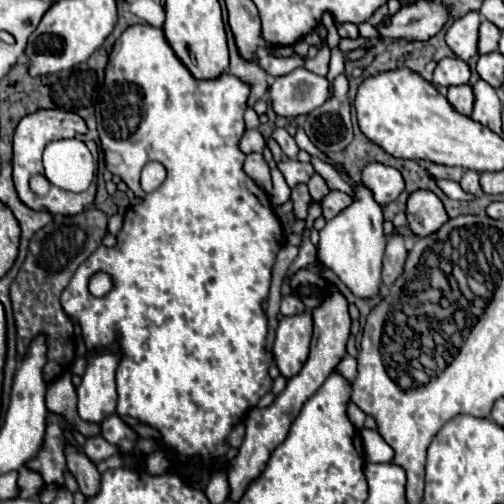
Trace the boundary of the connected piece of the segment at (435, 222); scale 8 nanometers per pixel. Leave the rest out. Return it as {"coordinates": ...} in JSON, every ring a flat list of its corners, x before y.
{"coordinates":[[414,192,406,208,408,224,416,236,434,234,446,220,446,210,434,192]]}

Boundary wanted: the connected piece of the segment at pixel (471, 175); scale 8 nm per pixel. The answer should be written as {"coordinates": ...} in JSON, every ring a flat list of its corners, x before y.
{"coordinates":[[466,170,464,176,462,176,462,180,460,180,460,186,462,186,464,192,476,194,476,192,480,192,480,184,478,184,478,180,480,180,480,174,478,174,478,172,470,172,470,170]]}

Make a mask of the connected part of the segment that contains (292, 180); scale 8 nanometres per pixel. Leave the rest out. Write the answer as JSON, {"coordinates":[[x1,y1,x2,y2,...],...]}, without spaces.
{"coordinates":[[288,160,288,162,278,162,278,170,284,174,286,184,290,188,298,184,308,184,308,180,314,174,314,168,310,162,298,162,298,160]]}

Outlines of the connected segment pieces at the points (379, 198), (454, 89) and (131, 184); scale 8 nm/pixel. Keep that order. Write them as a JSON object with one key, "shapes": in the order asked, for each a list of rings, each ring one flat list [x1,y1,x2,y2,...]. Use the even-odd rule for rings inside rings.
{"shapes":[[[368,162,360,172,360,180,362,184,366,184,366,188,370,188,378,204,394,202,404,188,402,174,396,168,378,162]],[[460,84,460,86,450,86,448,88,448,102,460,112,470,116,474,108,474,90,470,84]],[[132,24,128,26,122,36,114,42,112,50,110,50,110,60,104,72,104,84,98,92,96,98,96,122,98,122,98,134,100,134,100,142,102,142,102,150,106,156,106,168,112,174,118,174,128,188,140,196,144,202,140,204,140,208,130,208,126,212,124,218,124,226,118,234,118,244,114,248,104,248,100,246,84,264,78,266,78,270,74,272,68,288,62,292,62,308,66,310,66,314,76,320,82,326,82,334,86,340,88,350,92,348,104,348,106,342,114,342,116,340,116,332,122,334,120,338,120,348,122,348,122,360,118,364,116,370,116,386,118,386,118,408,116,412,120,416,132,416,138,418,154,428,158,428,162,432,162,438,168,446,176,448,176,456,174,460,212,460,214,466,210,462,200,462,204,466,204,482,200,482,198,486,204,488,212,470,216,468,216,460,220,454,224,454,228,450,226,444,226,436,230,434,232,426,238,424,244,418,244,412,248,412,250,408,254,408,258,404,258,400,272,388,272,380,268,378,268,366,272,362,272,354,268,354,264,350,266,344,266,334,268,334,268,324,266,324,266,312,264,312,264,304,268,300,268,290,270,290,270,270,276,258,276,252,282,248,284,244,284,232,282,232,282,224,278,220,278,216,274,214,268,194,256,186,242,170,242,162,244,162,244,154,238,148,238,140,244,132,244,110,246,110,246,98,248,98,248,86,244,82,240,82,236,76,232,74,222,74,216,80,196,80,186,66,176,58,176,54,172,52,172,48,168,46,162,28,154,28,148,24],[156,160,160,164,164,164,166,168,166,180,162,182,160,188,156,188,150,194,144,194,144,190,140,188,140,170,146,162],[94,272,108,272,114,280,114,288,102,296,96,298,88,292,88,278]]]}

